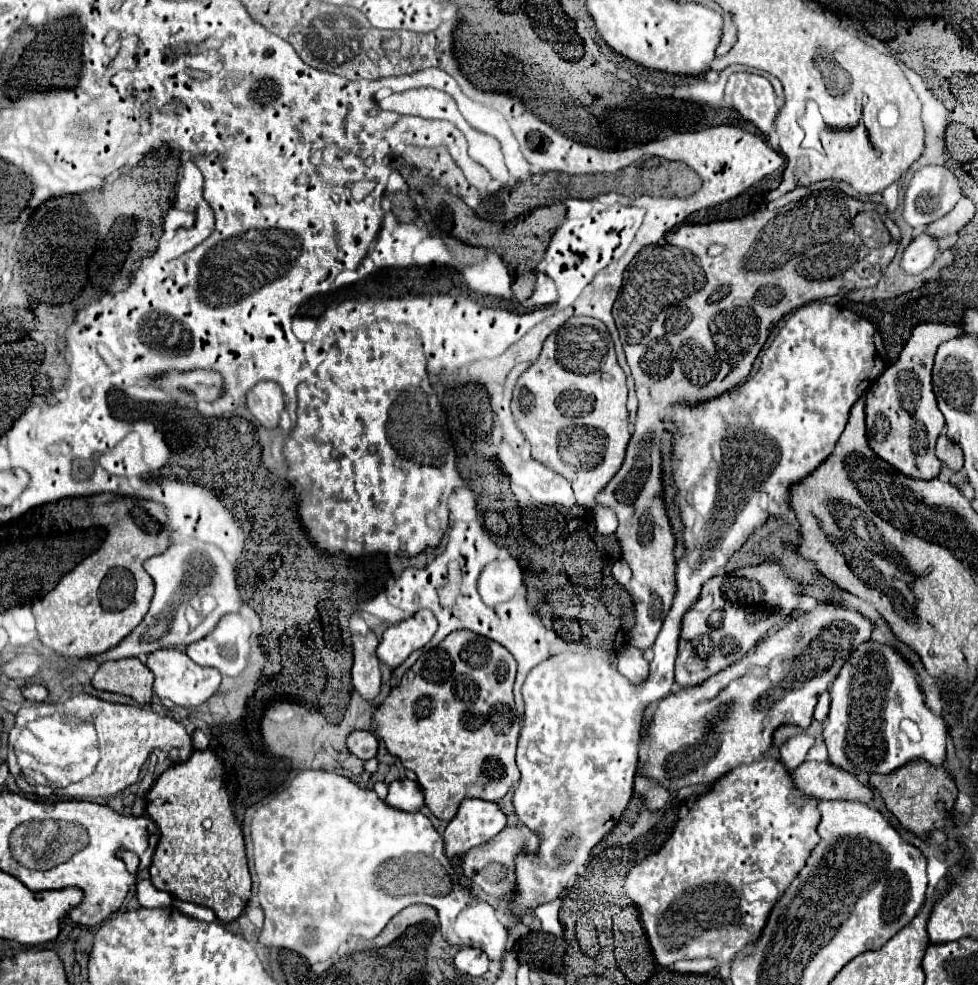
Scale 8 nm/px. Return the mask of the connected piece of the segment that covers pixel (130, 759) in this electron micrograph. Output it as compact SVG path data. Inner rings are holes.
M84 693L76 695L68 701L60 701L60 703L36 703L36 705L22 707L16 715L16 723L14 723L14 729L10 731L10 737L16 737L16 733L20 733L20 729L28 721L42 717L44 713L90 713L90 721L92 721L92 725L96 725L98 743L100 743L100 761L92 775L88 775L80 783L72 783L66 789L60 789L64 797L72 797L72 799L76 799L76 797L92 799L92 797L114 795L138 781L138 773L154 749L166 751L166 749L192 745L192 739L186 733L184 725L172 717L162 717L154 711L146 711L146 709L132 707L132 705L106 703L102 699L96 699L96 697L84 695Z

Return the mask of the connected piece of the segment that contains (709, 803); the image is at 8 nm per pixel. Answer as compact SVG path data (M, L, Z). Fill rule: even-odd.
M770 755L748 765L738 765L736 769L714 781L706 793L688 801L678 801L678 821L666 845L658 853L634 865L624 879L626 893L630 901L640 909L640 919L648 935L652 953L662 967L670 967L680 959L698 957L712 957L718 963L732 963L732 959L740 949L744 949L744 945L760 937L772 903L748 903L744 899L740 887L740 859L744 859L746 863L746 873L748 863L752 863L754 881L764 877L776 877L778 881L780 873L776 887L782 893L782 889L786 889L804 867L804 861L800 859L808 859L810 851L820 841L816 833L820 811L816 805L818 801L814 797L808 797L806 793L800 793L784 765Z

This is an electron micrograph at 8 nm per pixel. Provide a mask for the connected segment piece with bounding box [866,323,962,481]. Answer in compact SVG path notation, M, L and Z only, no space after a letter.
M924 323L918 325L904 345L896 363L892 363L882 377L868 389L866 395L866 437L872 451L888 461L898 473L912 479L930 481L938 477L942 463L934 453L936 439L944 429L944 417L936 405L932 391L932 365L936 349L942 341L962 335L960 325Z

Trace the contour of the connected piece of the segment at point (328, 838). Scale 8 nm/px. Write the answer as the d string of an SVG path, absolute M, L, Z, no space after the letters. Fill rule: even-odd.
M306 769L306 771L300 771L292 779L292 783L288 785L288 789L284 789L284 791L283 789L276 789L274 791L274 797L270 793L270 797L266 797L266 799L262 799L262 801L256 803L256 807L256 813L254 813L252 825L250 825L250 834L252 843L254 843L254 869L256 869L256 875L258 875L258 899L260 899L260 905L264 909L264 917L266 917L264 919L264 927L260 931L260 939L258 939L260 945L264 945L268 949L272 949L274 945L280 947L280 949L292 949L294 953L306 957L310 965L328 963L336 955L340 943L348 941L350 937L374 939L396 913L400 913L404 907L416 903L416 897L432 897L432 907L438 913L438 921L440 921L440 927L442 927L442 937L444 937L444 941L448 945L456 945L456 947L478 947L492 961L500 961L504 957L506 943L508 943L508 929L506 929L506 925L496 917L494 909L486 901L482 901L476 893L472 893L470 889L466 889L462 885L458 873L454 871L450 859L444 853L444 841L442 841L442 837L432 827L432 823L430 823L430 819L426 815L398 811L398 809L386 805L382 799L378 799L378 795L374 791L360 789L350 779L346 779L342 775L336 775L332 771L324 771L324 769Z

